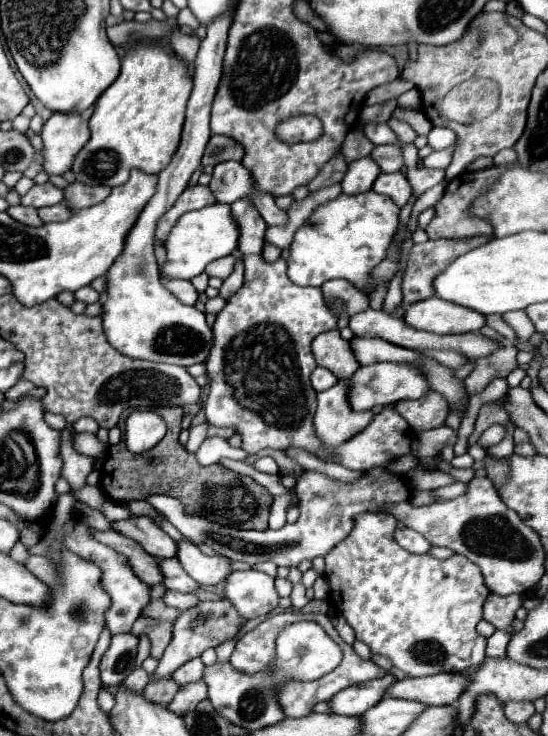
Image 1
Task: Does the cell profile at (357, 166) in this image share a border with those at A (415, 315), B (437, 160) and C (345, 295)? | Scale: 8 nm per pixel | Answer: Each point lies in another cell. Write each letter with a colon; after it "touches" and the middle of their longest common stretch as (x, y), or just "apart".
A: apart
B: apart
C: apart

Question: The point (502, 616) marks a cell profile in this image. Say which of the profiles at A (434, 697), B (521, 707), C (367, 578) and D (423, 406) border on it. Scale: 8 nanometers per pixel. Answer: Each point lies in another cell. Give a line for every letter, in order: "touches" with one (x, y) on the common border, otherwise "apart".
A: apart
B: apart
C: touches (483, 604)
D: apart

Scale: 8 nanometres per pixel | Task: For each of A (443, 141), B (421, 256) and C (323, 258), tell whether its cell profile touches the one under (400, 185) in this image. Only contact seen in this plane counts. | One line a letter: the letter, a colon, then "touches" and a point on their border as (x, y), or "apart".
A: apart
B: apart
C: touches (386, 196)

